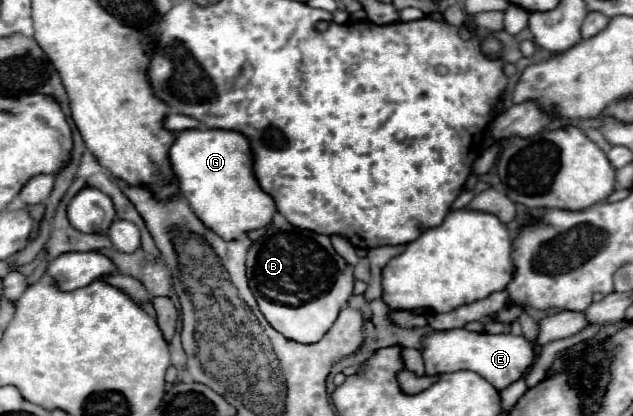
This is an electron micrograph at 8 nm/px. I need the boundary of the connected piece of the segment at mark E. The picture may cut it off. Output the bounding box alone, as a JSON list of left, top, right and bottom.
[422,328,534,390]

